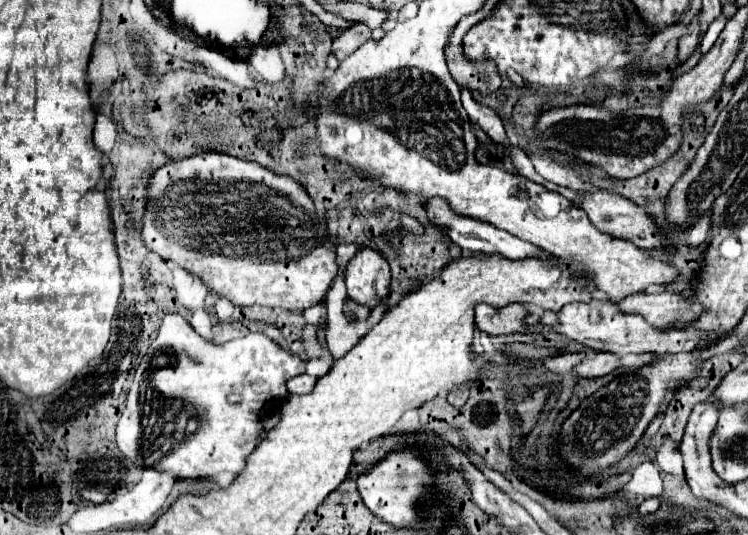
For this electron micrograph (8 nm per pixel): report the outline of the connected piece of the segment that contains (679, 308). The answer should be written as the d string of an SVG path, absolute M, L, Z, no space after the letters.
M670 290L660 294L638 294L618 302L622 312L640 314L654 326L670 326L674 322L694 322L706 308L702 304L690 304L686 296Z

